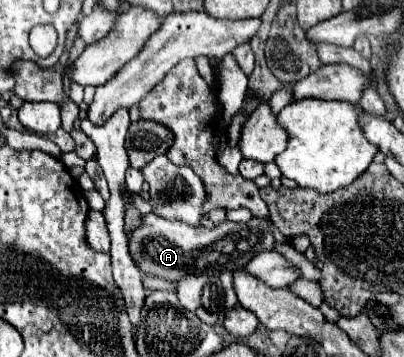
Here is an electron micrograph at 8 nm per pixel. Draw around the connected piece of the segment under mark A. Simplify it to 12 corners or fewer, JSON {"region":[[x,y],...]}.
{"region":[[147,214],[129,236],[137,268],[179,282],[273,250],[267,220],[209,230]]}

